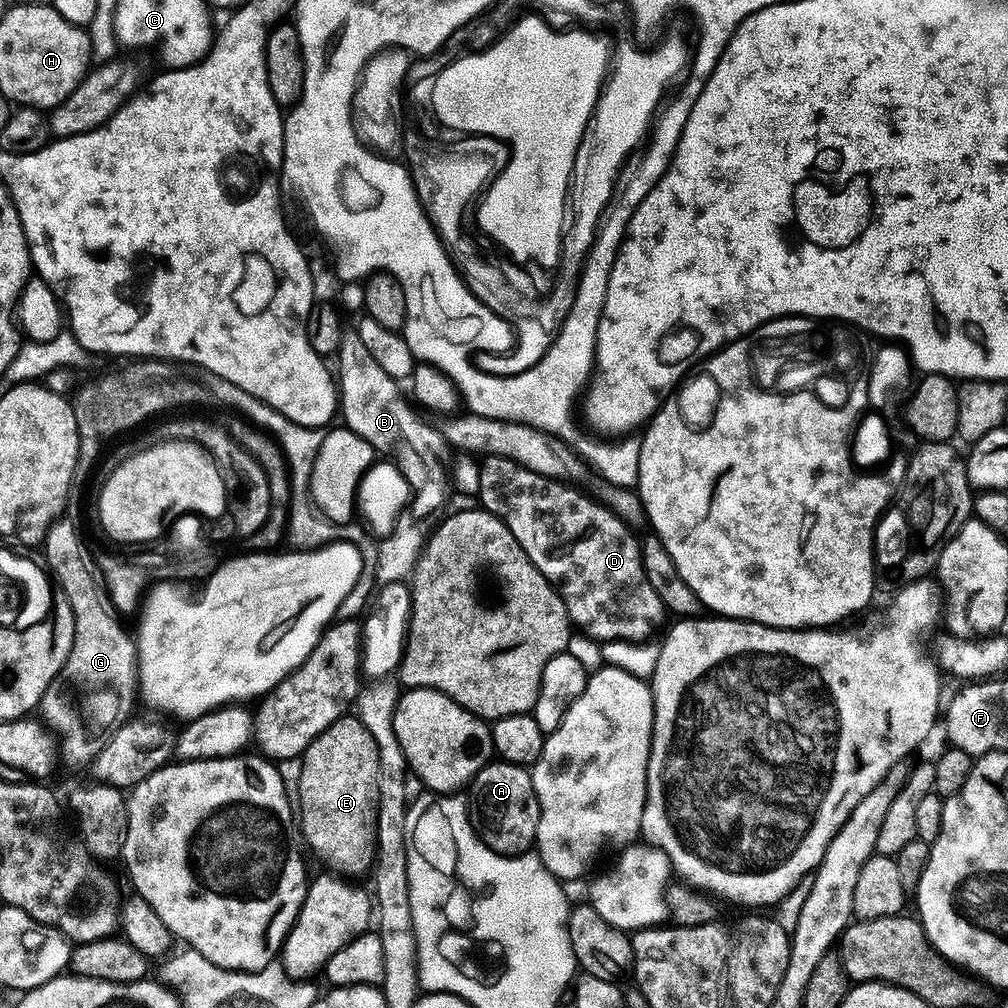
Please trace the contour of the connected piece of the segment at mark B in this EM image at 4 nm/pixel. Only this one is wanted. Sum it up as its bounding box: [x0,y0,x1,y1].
[336,327,448,518]

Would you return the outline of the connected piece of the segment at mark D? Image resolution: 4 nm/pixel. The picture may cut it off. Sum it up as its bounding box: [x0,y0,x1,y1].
[478,456,666,642]

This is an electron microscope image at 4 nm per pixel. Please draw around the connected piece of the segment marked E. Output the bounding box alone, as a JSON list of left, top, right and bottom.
[298,714,380,878]

